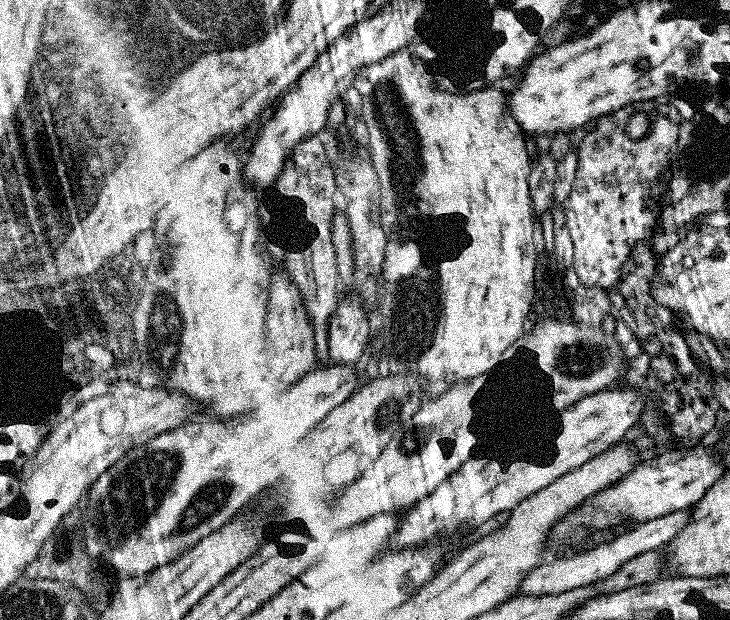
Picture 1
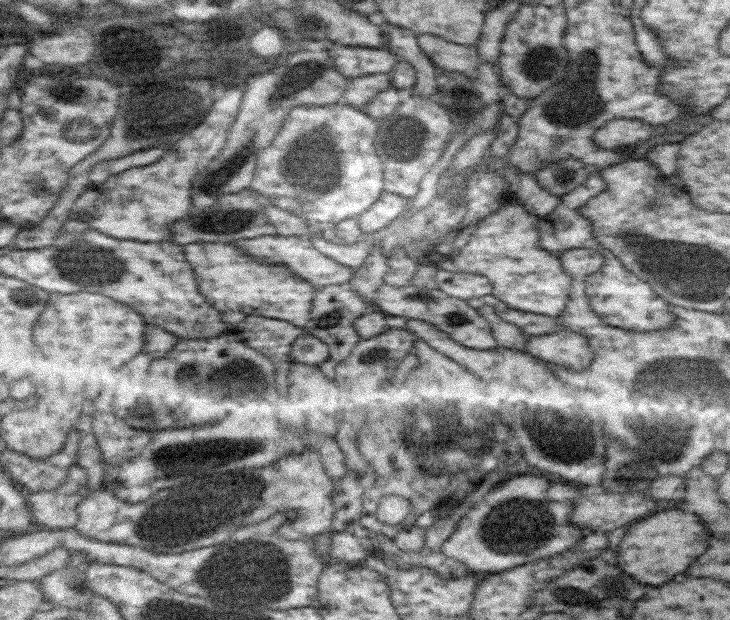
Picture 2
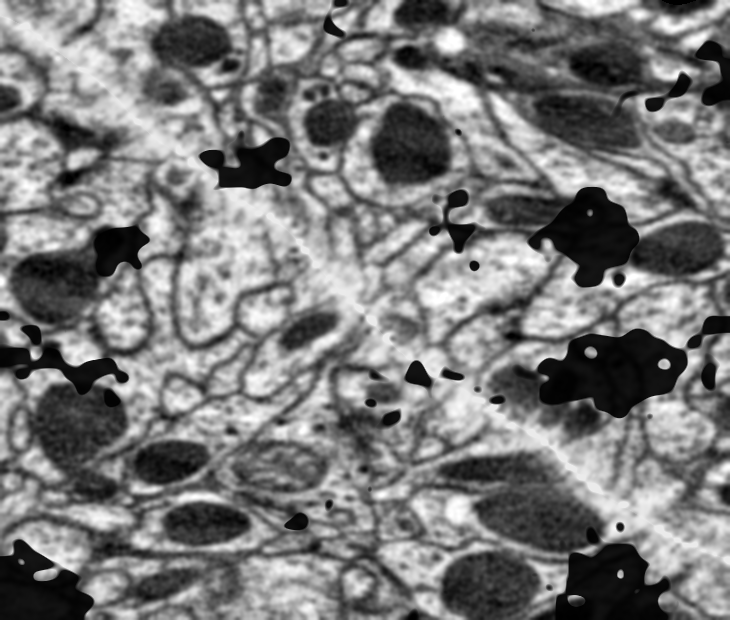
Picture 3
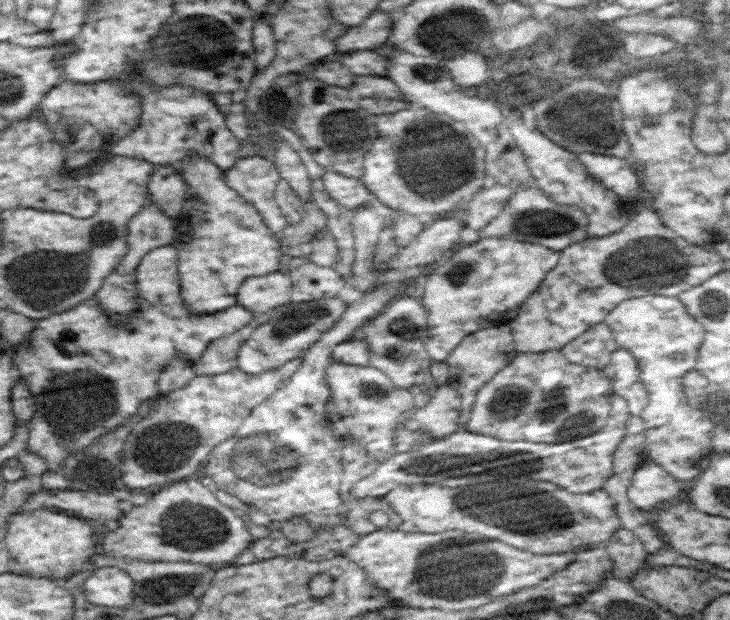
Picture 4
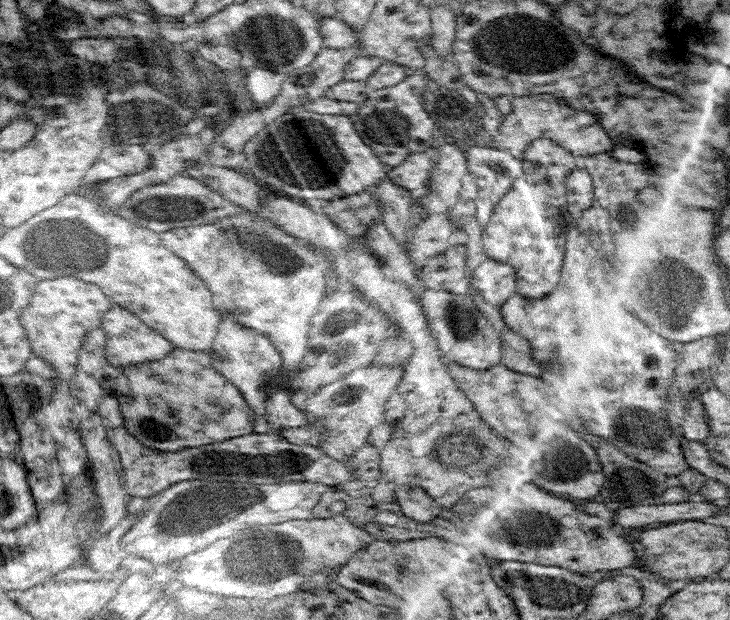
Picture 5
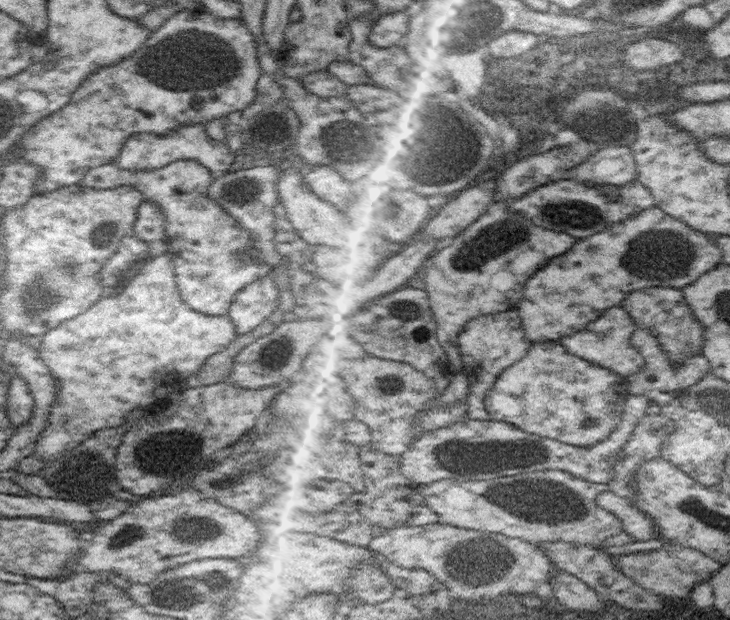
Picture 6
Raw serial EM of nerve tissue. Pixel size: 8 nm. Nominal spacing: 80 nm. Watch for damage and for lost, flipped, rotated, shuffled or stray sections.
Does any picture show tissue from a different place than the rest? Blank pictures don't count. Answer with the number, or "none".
1

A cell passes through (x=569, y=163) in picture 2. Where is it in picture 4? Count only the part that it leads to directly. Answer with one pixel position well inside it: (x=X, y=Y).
(x=167, y=187)

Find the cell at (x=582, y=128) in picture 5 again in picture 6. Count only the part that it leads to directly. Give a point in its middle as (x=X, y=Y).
(x=144, y=151)

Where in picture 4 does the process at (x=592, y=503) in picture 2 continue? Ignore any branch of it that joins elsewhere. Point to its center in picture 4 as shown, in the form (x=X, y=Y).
(x=105, y=509)

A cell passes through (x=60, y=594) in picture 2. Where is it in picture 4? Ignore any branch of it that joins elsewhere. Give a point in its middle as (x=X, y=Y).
(x=627, y=551)

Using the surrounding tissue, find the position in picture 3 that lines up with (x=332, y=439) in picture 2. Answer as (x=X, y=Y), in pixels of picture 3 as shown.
(x=406, y=469)

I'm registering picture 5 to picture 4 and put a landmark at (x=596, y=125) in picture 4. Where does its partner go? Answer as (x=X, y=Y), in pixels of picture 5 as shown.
(x=134, y=121)

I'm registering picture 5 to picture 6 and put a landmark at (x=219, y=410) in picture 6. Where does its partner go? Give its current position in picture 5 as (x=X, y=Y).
(x=509, y=397)

